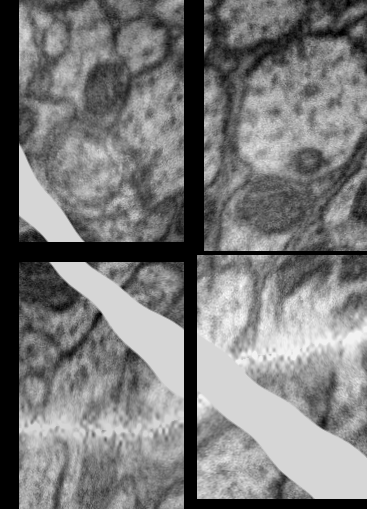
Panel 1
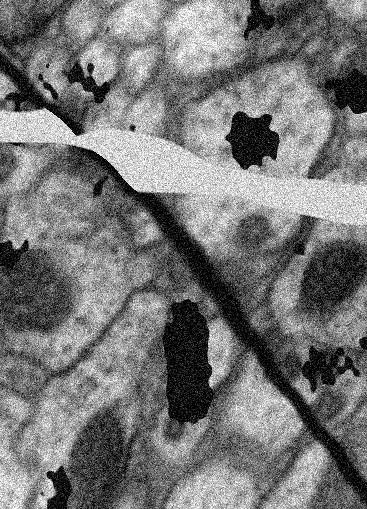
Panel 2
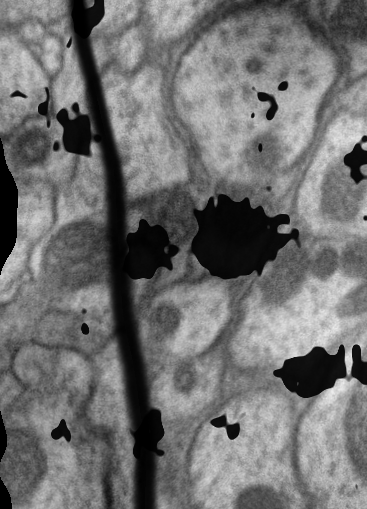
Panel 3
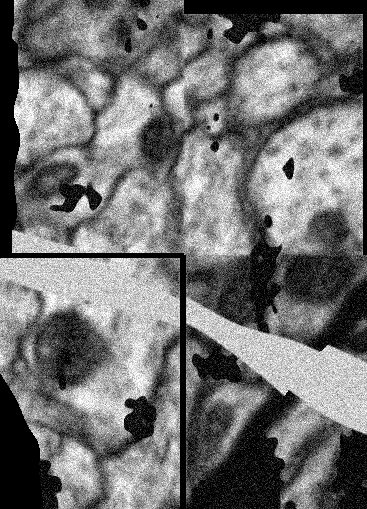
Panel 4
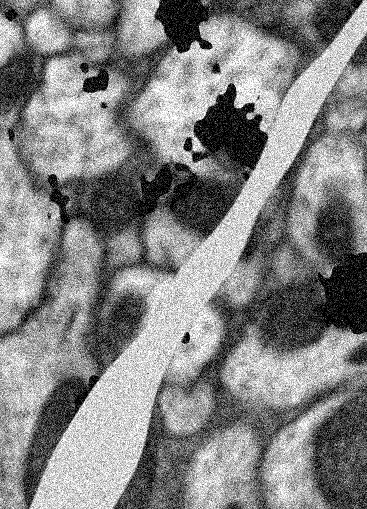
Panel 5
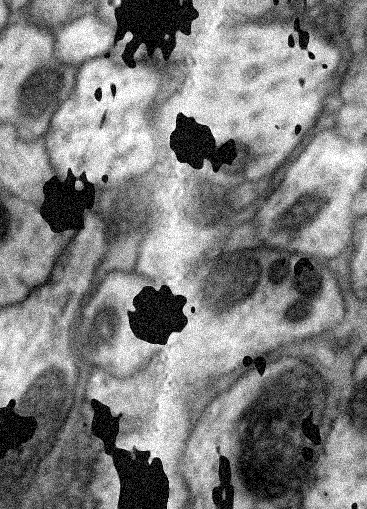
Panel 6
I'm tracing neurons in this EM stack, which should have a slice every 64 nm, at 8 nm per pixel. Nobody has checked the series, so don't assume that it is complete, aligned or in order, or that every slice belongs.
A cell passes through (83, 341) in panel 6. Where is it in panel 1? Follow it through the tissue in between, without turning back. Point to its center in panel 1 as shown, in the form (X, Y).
(218, 312)

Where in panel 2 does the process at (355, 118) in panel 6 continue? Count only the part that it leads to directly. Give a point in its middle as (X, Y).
(363, 151)

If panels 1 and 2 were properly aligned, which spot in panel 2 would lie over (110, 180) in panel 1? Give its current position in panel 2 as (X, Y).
(95, 211)

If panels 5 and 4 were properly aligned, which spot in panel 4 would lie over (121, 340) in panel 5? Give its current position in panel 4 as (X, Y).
(204, 461)

